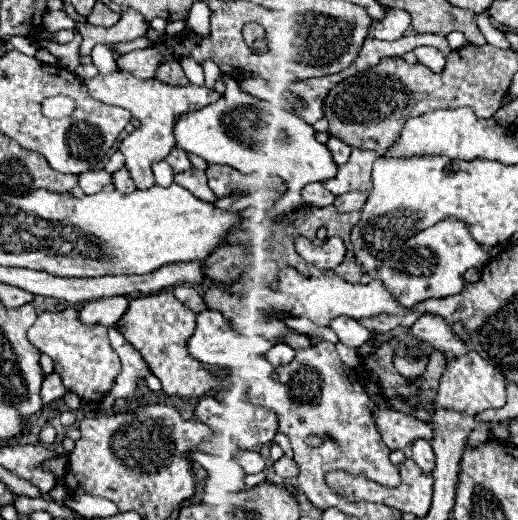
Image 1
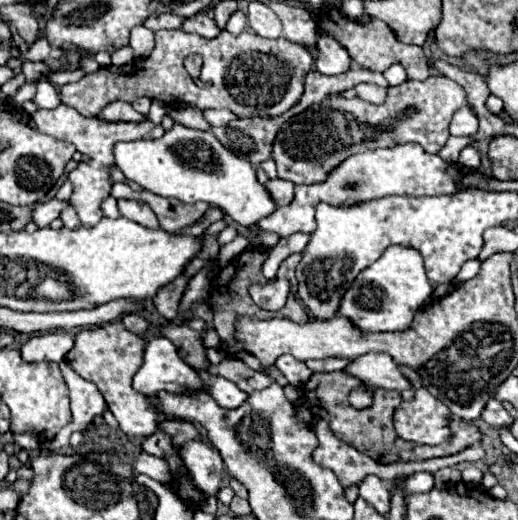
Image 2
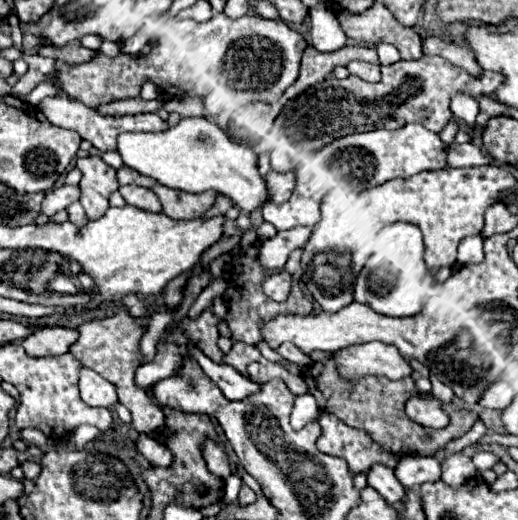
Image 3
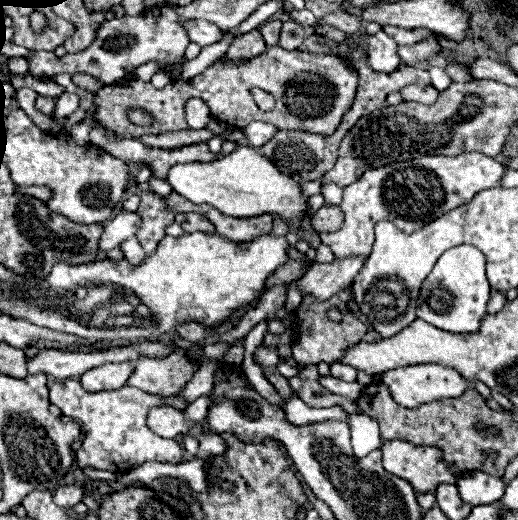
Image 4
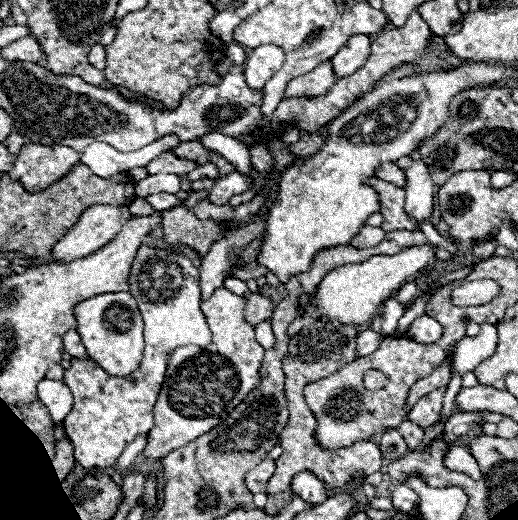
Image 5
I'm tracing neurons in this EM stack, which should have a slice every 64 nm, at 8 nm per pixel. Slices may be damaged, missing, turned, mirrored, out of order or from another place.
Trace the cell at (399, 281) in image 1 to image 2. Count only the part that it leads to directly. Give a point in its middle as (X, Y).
(383, 298)

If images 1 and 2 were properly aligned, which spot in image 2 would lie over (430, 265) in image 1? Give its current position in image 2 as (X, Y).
(379, 302)

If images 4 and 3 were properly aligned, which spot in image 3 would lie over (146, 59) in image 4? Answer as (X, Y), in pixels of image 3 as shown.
(99, 26)

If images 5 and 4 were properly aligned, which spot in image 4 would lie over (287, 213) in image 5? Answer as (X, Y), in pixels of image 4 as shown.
(243, 286)

